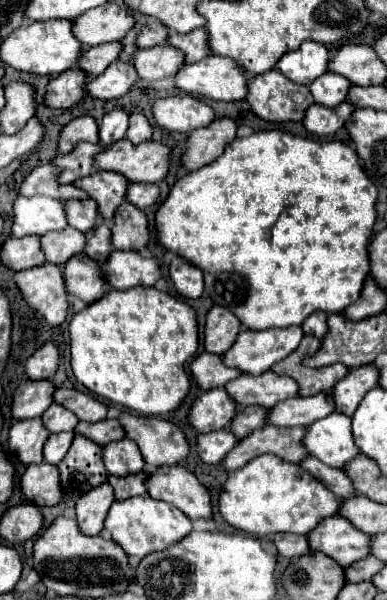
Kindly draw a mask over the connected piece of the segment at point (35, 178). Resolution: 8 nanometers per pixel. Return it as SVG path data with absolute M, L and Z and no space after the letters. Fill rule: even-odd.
M45 164L35 168L25 182L21 184L21 194L23 196L51 196L57 200L85 200L89 198L81 188L73 184L59 184L59 168L55 164Z

